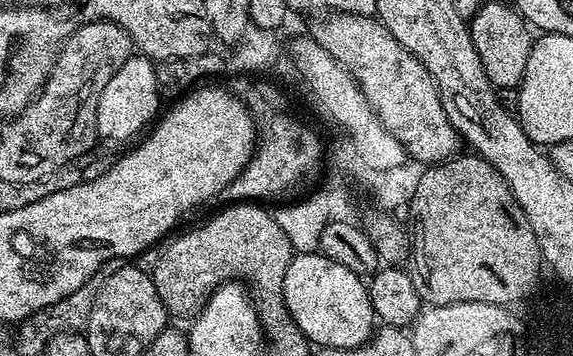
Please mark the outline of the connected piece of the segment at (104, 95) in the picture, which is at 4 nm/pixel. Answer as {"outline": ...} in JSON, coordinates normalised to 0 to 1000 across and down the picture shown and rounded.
{"outline":[[[230,154],[202,199],[202,211],[188,222],[182,256],[175,256],[175,289],[168,312],[168,357],[176,393],[220,402],[225,385],[239,388],[277,326],[279,275],[272,256],[269,185],[271,174],[264,163]]]}

